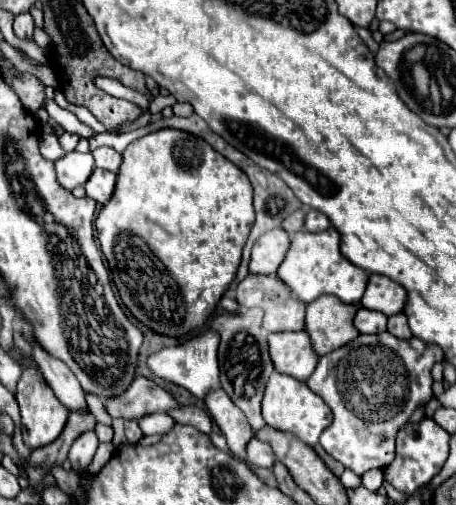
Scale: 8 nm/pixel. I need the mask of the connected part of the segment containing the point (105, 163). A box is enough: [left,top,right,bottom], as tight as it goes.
[91,147,121,173]

